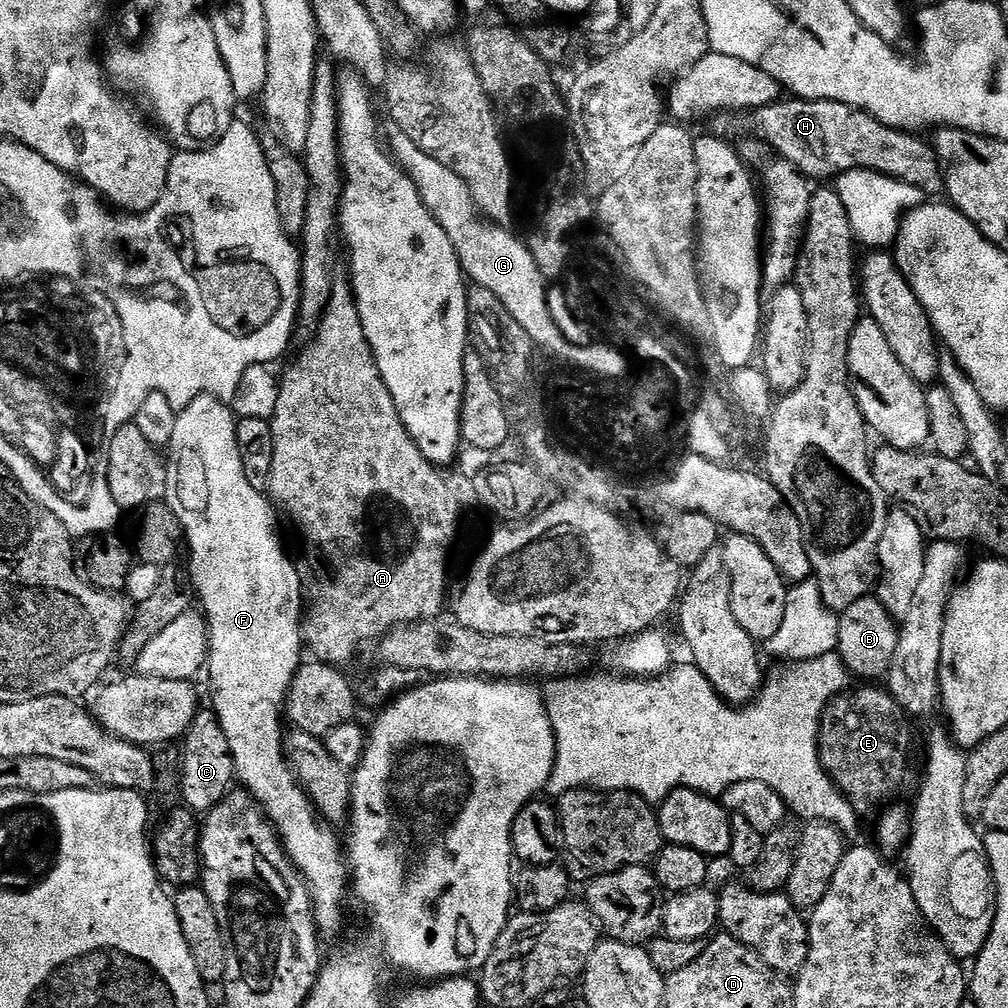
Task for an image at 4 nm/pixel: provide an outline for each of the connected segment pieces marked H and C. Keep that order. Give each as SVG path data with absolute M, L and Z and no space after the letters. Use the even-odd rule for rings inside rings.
M786 100L755 109L751 113L751 135L770 145L776 155L790 162L809 181L828 182L855 168L865 168L867 172L877 172L914 186L925 197L945 195L944 170L936 158L935 149L925 139L920 140L919 135L878 122L869 112L859 112L854 106L842 102Z
M211 710L197 711L194 722L182 737L184 757L180 760L180 796L183 807L197 814L207 814L233 791L236 780L234 758L230 754L230 742L226 742L226 730Z

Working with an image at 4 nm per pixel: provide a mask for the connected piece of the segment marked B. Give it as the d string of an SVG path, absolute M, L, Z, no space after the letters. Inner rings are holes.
M869 594L858 598L854 606L839 613L838 642L835 651L842 663L846 665L853 677L861 676L861 681L876 682L887 677L890 666L894 662L894 650L898 650L900 629L893 613L882 606L875 595Z

